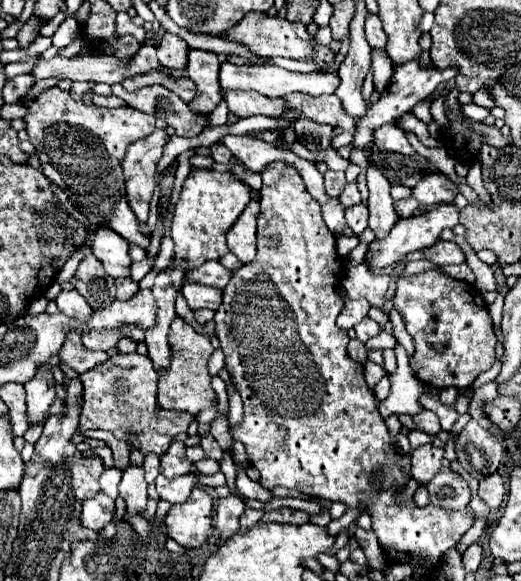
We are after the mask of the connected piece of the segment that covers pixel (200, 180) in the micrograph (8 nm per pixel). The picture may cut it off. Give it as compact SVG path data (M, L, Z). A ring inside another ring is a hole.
M194 169L186 177L180 199L174 209L170 235L174 239L174 257L176 265L182 265L182 259L186 259L186 269L194 269L202 265L208 259L222 259L228 253L226 245L226 233L238 219L238 215L244 211L244 207L250 203L250 187L232 177L232 173L214 171L214 169Z

